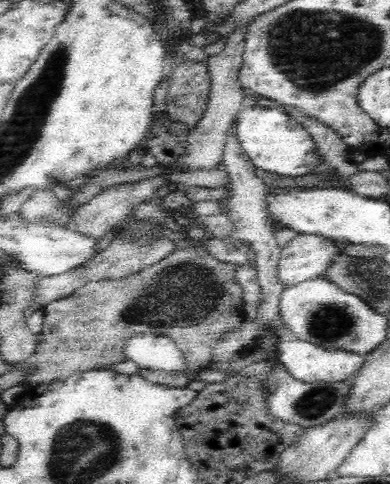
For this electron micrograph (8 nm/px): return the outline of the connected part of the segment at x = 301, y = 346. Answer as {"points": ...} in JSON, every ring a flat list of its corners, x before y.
{"points":[[304,339,282,341,277,344,278,360,285,369,304,382,338,382,356,375,365,362,365,355,351,350,332,349]]}

